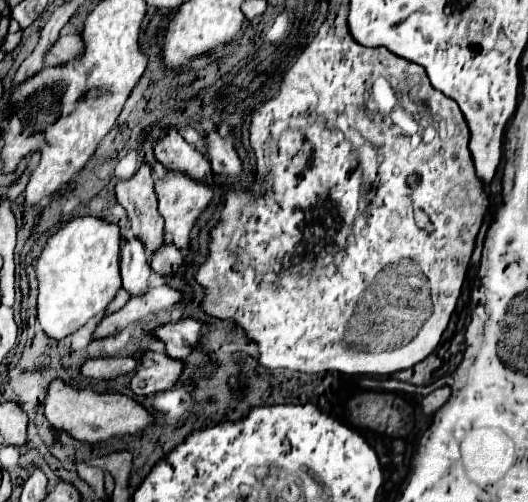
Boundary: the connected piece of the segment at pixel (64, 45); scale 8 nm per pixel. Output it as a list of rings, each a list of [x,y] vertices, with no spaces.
[[[64,35],[58,37],[56,43],[50,47],[50,51],[44,57],[46,67],[56,67],[58,63],[66,63],[66,59],[72,59],[74,55],[82,53],[82,41],[78,35]]]

